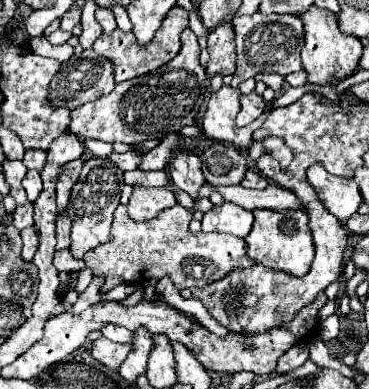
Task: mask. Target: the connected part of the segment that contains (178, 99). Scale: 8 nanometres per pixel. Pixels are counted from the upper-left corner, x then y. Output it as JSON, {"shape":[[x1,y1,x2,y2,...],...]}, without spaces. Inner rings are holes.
{"shape":[[187,27,181,33,181,51,167,65,143,77,117,83,109,95,93,103,85,103,71,111,69,133,87,141,99,139,107,143,137,145,149,139,161,139,169,131,179,131,185,125,193,125,207,91,207,75,199,65,197,35]]}

